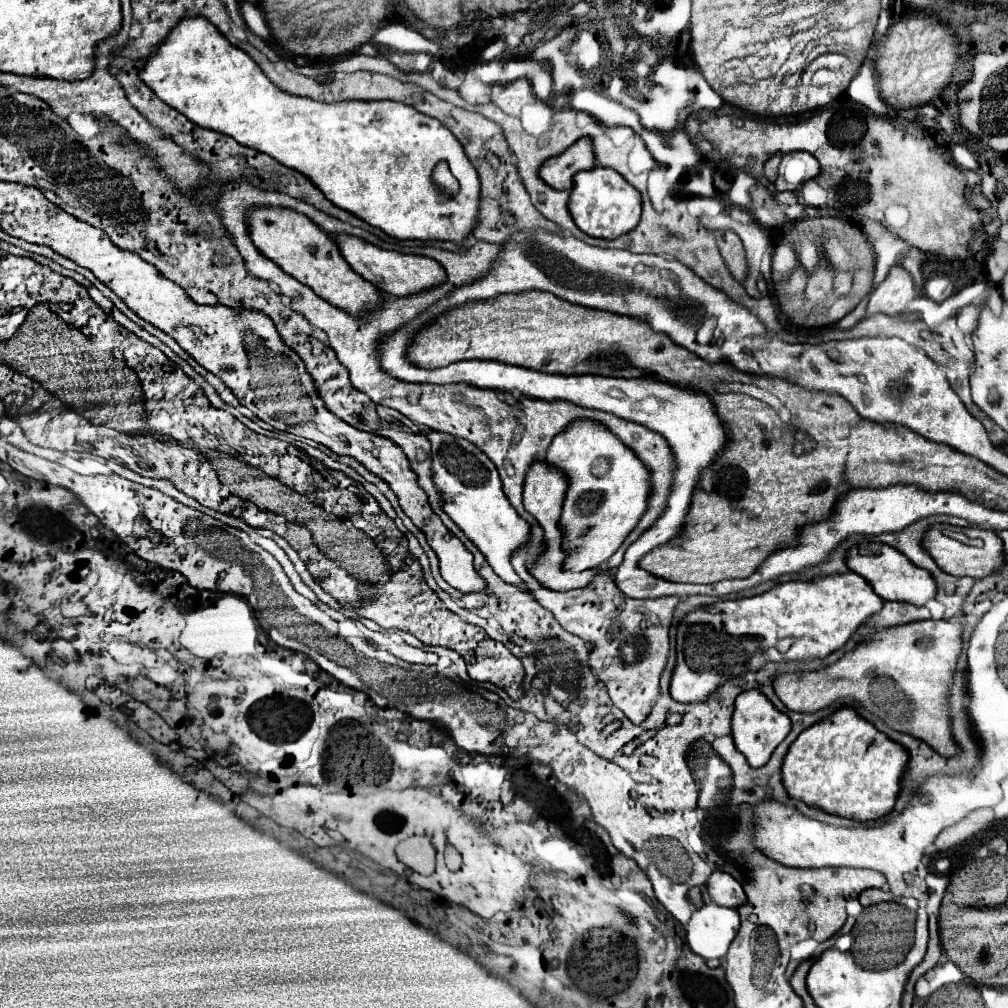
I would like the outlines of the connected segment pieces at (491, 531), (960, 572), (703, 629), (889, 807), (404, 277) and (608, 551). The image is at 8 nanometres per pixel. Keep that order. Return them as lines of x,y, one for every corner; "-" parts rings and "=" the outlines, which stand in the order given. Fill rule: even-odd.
430,430
428,440
432,442
432,472
436,486
444,498
444,512
456,522
456,526
468,536
468,540
478,546
492,570
504,582
524,588
524,582
514,572
510,560
514,552
526,546
530,524
516,514
512,504
508,504
496,466
484,456
484,452
480,452
464,438
=
944,526
944,530
930,528
930,532
926,532
926,538
924,538
924,548
932,554
936,564
952,576
986,578
992,572
1000,570
1000,566
1004,564
1004,558
1006,558
1002,538
994,530
982,530
982,528
958,528
958,526
-
960,534
964,534
968,540
982,540
982,544
980,546
966,544
966,542
958,540
=
848,572
812,582
786,582
752,598
724,600
716,604
716,612
698,608
678,628
678,660
670,694
684,704
708,702
724,682
746,672
758,672
768,662
822,660
844,648
852,634
882,606
884,600
872,590
870,582
856,572
-
784,638
792,638
792,646
780,652
778,642
=
842,708
842,714
834,714
832,718
826,718
810,728
806,728
788,748
784,762
782,762
782,784
788,792
790,798
802,800
808,806
820,806
822,810
828,810
830,814
860,820
860,822
870,822
870,820
880,820
888,816
894,810
894,804
900,794
900,784
906,770
908,770
910,756
908,752
890,740
886,734
876,730
870,722
860,718
854,710
=
336,236
334,238
340,252
344,254
344,258
348,260
348,264
368,282
372,282
378,290
390,294
390,296
412,296
412,294
420,294
424,290
436,288
438,284
446,282
446,272
442,268
442,264
438,264
434,258
426,258
426,256
416,256
416,254
400,254
400,252
392,252
392,250
382,250
370,242
364,242
360,238
354,236
=
572,420
560,434
554,436
546,460
562,468
570,478
570,486
560,516
560,526
566,534
566,570
580,572
604,564
622,546
626,536
636,528
636,524
648,510
648,500
652,496
652,472
644,468
644,462
636,456
636,452
632,452
632,448
628,448
616,434
612,434
604,424
596,420

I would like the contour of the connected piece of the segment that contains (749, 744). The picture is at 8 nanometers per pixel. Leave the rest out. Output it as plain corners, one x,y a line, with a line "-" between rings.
756,690
742,692
736,698
734,706
736,706
734,708
734,718
732,718
734,744
746,756
746,760
752,768
760,768
770,760
770,754
774,752
774,748
788,736
788,732
792,728
790,718
786,714
778,712
774,708
774,704
762,692
756,692

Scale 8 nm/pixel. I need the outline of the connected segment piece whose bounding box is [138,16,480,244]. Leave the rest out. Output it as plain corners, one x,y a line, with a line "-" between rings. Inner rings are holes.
200,16
182,18
158,44
156,52
144,60
144,68
138,72
160,100
188,116
194,124
228,134
236,142
260,150
276,158
280,164
302,172
324,192
324,196
328,196
332,204
352,212
370,226
384,230
392,238
450,240
454,244
462,244
464,238
470,240
474,234
480,214
480,180
476,168
470,164
462,144
446,126
408,104
394,100
348,100
326,104
282,92
268,80
268,76
264,76
260,66
244,50
228,44
224,34
-
438,160
448,160
450,172
458,178
458,182
462,182
462,190
454,198
440,194
430,180
432,166

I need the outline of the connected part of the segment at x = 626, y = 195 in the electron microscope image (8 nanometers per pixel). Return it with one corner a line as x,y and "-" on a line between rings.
596,166
594,170
582,170
576,174
576,186
570,192
570,214
576,226
594,236
594,238
618,238
628,234
638,222
642,214
642,198
636,188
622,178
612,168

